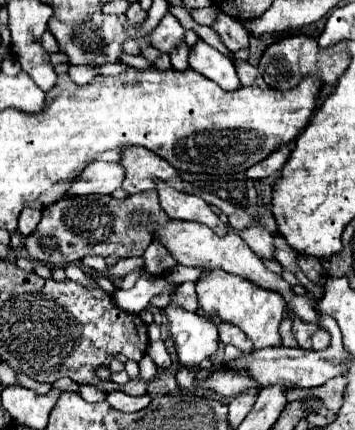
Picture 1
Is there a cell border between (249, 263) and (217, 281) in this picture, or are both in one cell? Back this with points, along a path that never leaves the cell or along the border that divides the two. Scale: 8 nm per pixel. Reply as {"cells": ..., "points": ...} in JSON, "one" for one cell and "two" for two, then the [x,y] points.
{"cells":"two","points":[[211,271],[226,271],[233,275],[244,277],[269,291],[276,291],[283,296],[287,309]]}

